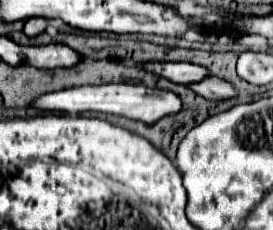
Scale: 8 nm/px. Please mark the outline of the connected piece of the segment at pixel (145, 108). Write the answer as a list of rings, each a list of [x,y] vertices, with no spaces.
[[[117,83],[117,85],[97,85],[97,87],[71,87],[71,89],[47,93],[31,101],[31,107],[37,111],[65,111],[71,115],[83,113],[83,111],[99,111],[99,113],[139,119],[143,123],[155,123],[161,117],[179,113],[183,109],[183,103],[175,93],[165,89],[151,89],[151,87],[133,85],[133,83]]]

